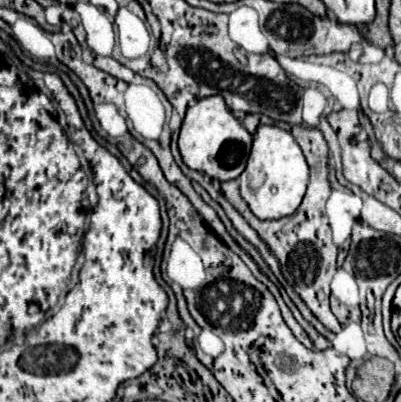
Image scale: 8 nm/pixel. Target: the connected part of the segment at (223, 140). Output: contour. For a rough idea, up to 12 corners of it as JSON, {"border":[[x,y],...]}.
{"border":[[220,95],[188,107],[184,163],[218,181],[244,171],[252,135]]}

